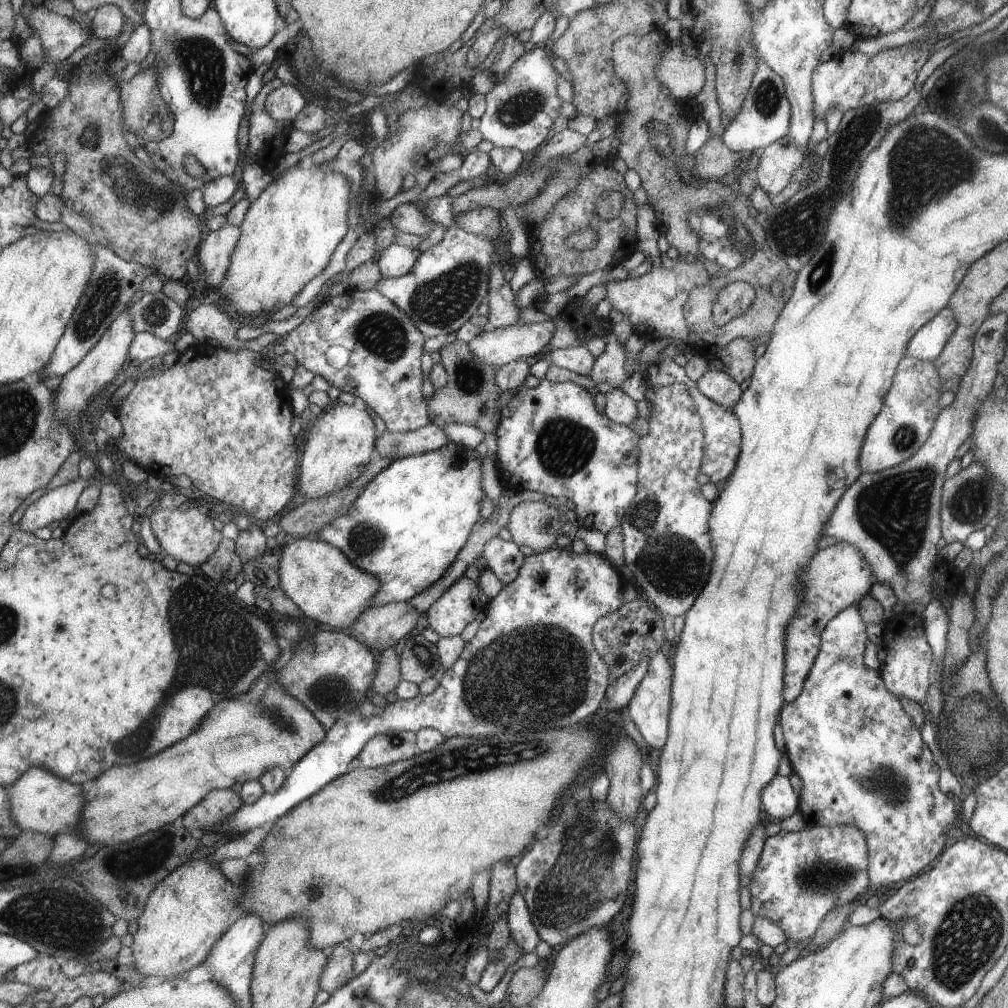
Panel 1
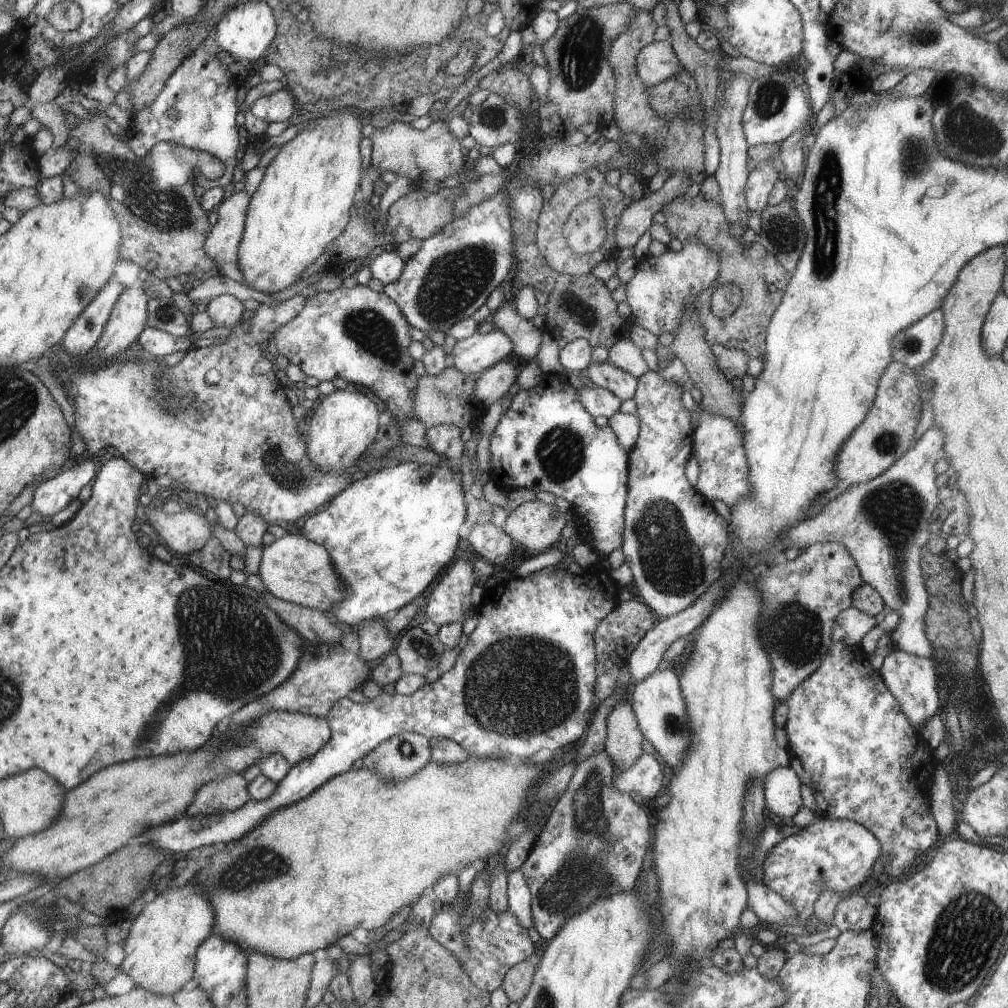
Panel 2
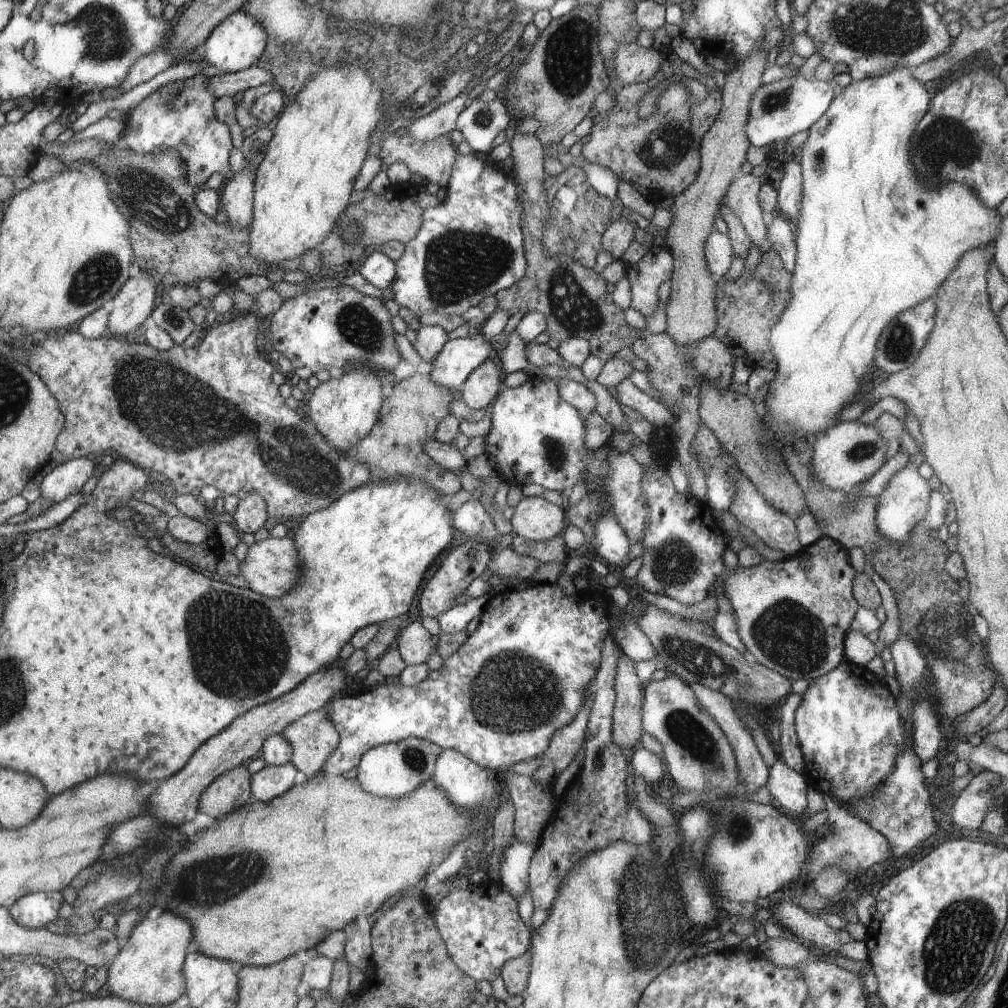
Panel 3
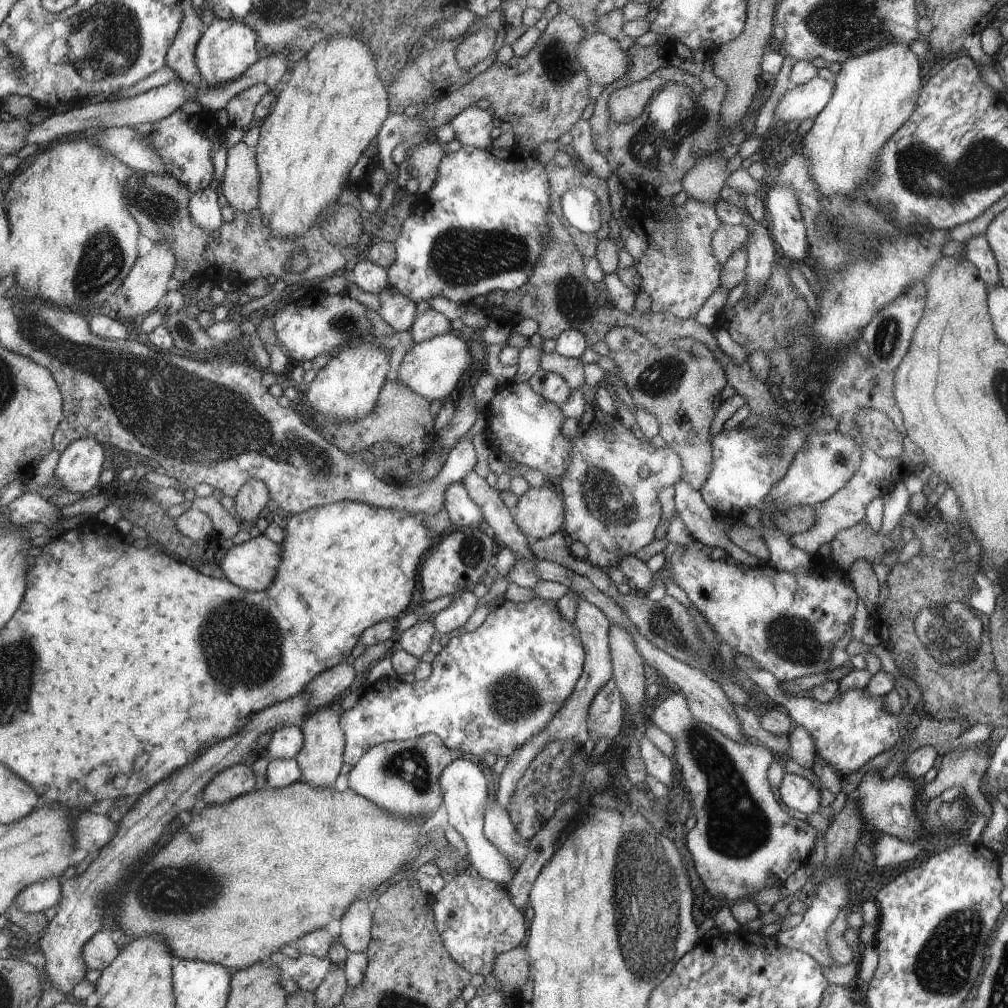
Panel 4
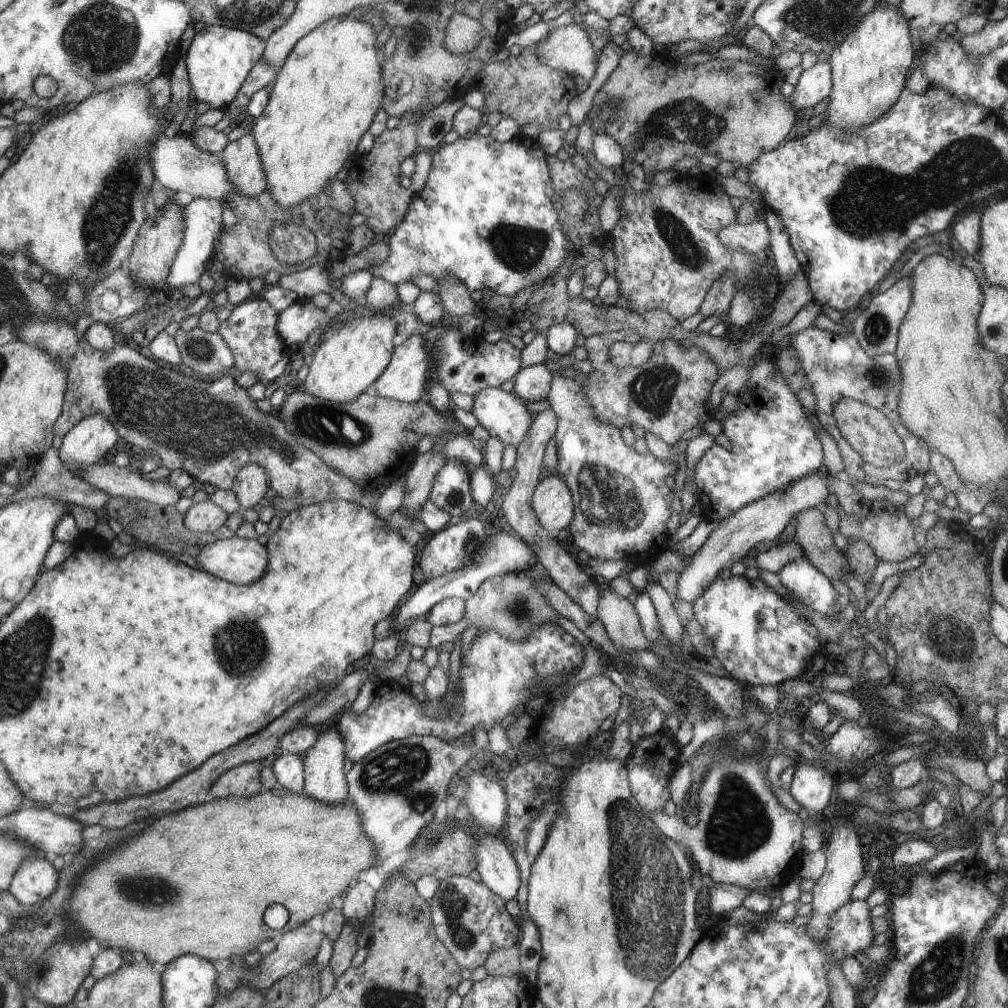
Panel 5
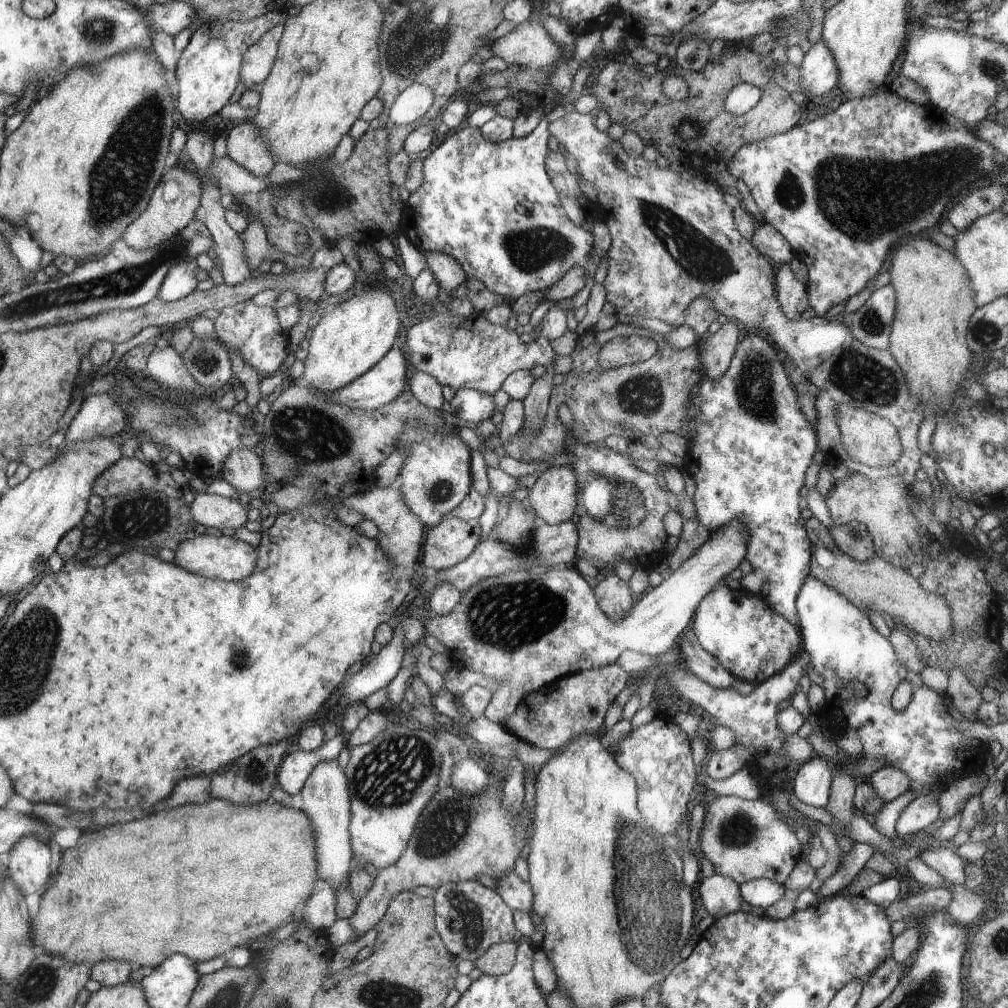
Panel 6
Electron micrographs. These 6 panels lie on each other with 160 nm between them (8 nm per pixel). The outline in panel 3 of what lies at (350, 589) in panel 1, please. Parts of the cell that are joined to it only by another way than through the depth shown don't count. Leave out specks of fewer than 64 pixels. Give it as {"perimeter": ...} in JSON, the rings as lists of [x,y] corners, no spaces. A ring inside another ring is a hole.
{"perimeter":[[[284,536],[254,542],[248,548],[246,558],[240,562],[239,574],[245,578],[250,590],[270,599],[282,598],[302,576],[299,551],[296,550],[294,540]]]}

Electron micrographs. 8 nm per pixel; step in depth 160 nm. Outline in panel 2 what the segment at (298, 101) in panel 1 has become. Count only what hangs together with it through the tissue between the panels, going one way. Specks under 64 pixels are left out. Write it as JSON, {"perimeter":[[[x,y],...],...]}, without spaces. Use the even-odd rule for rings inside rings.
{"perimeter":[[[285,88],[258,98],[258,101],[252,104],[252,114],[269,124],[288,121],[296,108],[295,96]]]}

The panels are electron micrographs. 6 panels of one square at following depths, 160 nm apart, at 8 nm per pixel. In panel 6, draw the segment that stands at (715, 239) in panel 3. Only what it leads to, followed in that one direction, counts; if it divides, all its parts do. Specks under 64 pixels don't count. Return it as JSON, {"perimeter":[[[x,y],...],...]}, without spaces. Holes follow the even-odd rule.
{"perimeter":[[[758,223],[754,229],[751,242],[763,255],[770,260],[773,265],[789,263],[793,258],[792,247],[788,244],[783,234],[780,234],[773,226],[768,223]]]}

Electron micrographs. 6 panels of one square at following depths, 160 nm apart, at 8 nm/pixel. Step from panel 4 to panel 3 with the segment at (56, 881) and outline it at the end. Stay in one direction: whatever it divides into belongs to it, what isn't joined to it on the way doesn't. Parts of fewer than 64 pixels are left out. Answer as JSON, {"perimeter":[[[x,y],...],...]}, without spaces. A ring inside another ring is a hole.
{"perimeter":[[[60,891],[31,893],[10,906],[8,912],[18,924],[33,930],[41,930],[48,922],[58,919],[64,902]]]}

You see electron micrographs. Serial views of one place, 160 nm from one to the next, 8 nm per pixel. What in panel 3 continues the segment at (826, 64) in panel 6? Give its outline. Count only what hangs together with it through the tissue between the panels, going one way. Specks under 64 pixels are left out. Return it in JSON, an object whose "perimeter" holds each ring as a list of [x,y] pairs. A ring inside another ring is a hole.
{"perimeter":[[[802,76],[782,78],[762,85],[752,98],[750,116],[745,132],[750,145],[764,147],[782,138],[791,138],[809,130],[827,111],[834,99],[833,84],[825,81],[806,80]]]}

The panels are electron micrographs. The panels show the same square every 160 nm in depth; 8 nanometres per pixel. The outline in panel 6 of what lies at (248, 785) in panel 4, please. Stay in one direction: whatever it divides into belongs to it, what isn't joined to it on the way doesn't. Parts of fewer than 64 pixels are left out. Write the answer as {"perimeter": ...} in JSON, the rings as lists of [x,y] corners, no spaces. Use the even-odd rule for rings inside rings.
{"perimeter":[[[288,739],[274,744],[263,744],[244,754],[238,760],[224,765],[210,774],[211,798],[229,800],[236,805],[248,806],[267,801],[271,796],[272,787],[276,784],[279,766],[288,750]]]}

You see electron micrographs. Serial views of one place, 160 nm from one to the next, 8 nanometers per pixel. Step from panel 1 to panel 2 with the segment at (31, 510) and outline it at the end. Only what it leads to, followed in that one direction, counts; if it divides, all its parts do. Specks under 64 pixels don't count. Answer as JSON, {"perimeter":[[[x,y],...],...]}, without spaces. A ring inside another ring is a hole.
{"perimeter":[[[86,455],[81,457],[80,461],[76,461],[70,470],[64,470],[55,478],[38,485],[38,488],[34,490],[34,501],[31,504],[32,511],[51,518],[54,514],[58,514],[58,512],[66,509],[79,496],[82,488],[94,480],[97,474],[95,466],[94,462],[90,460],[90,456]]]}

